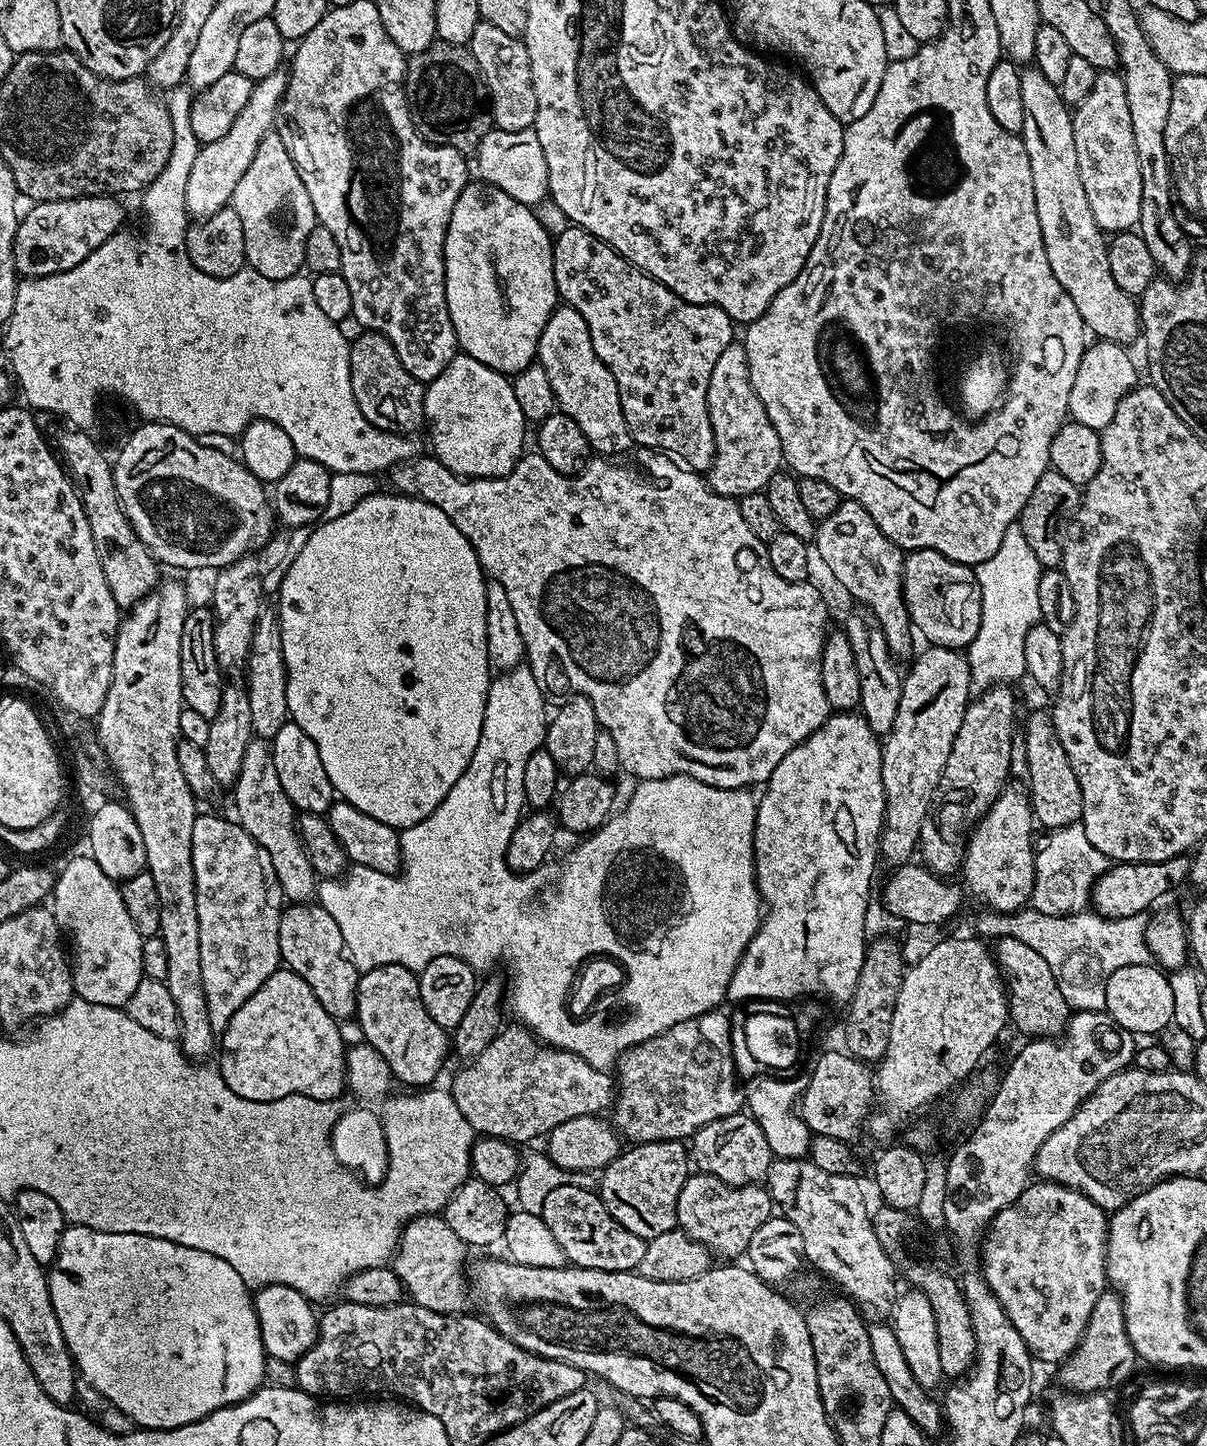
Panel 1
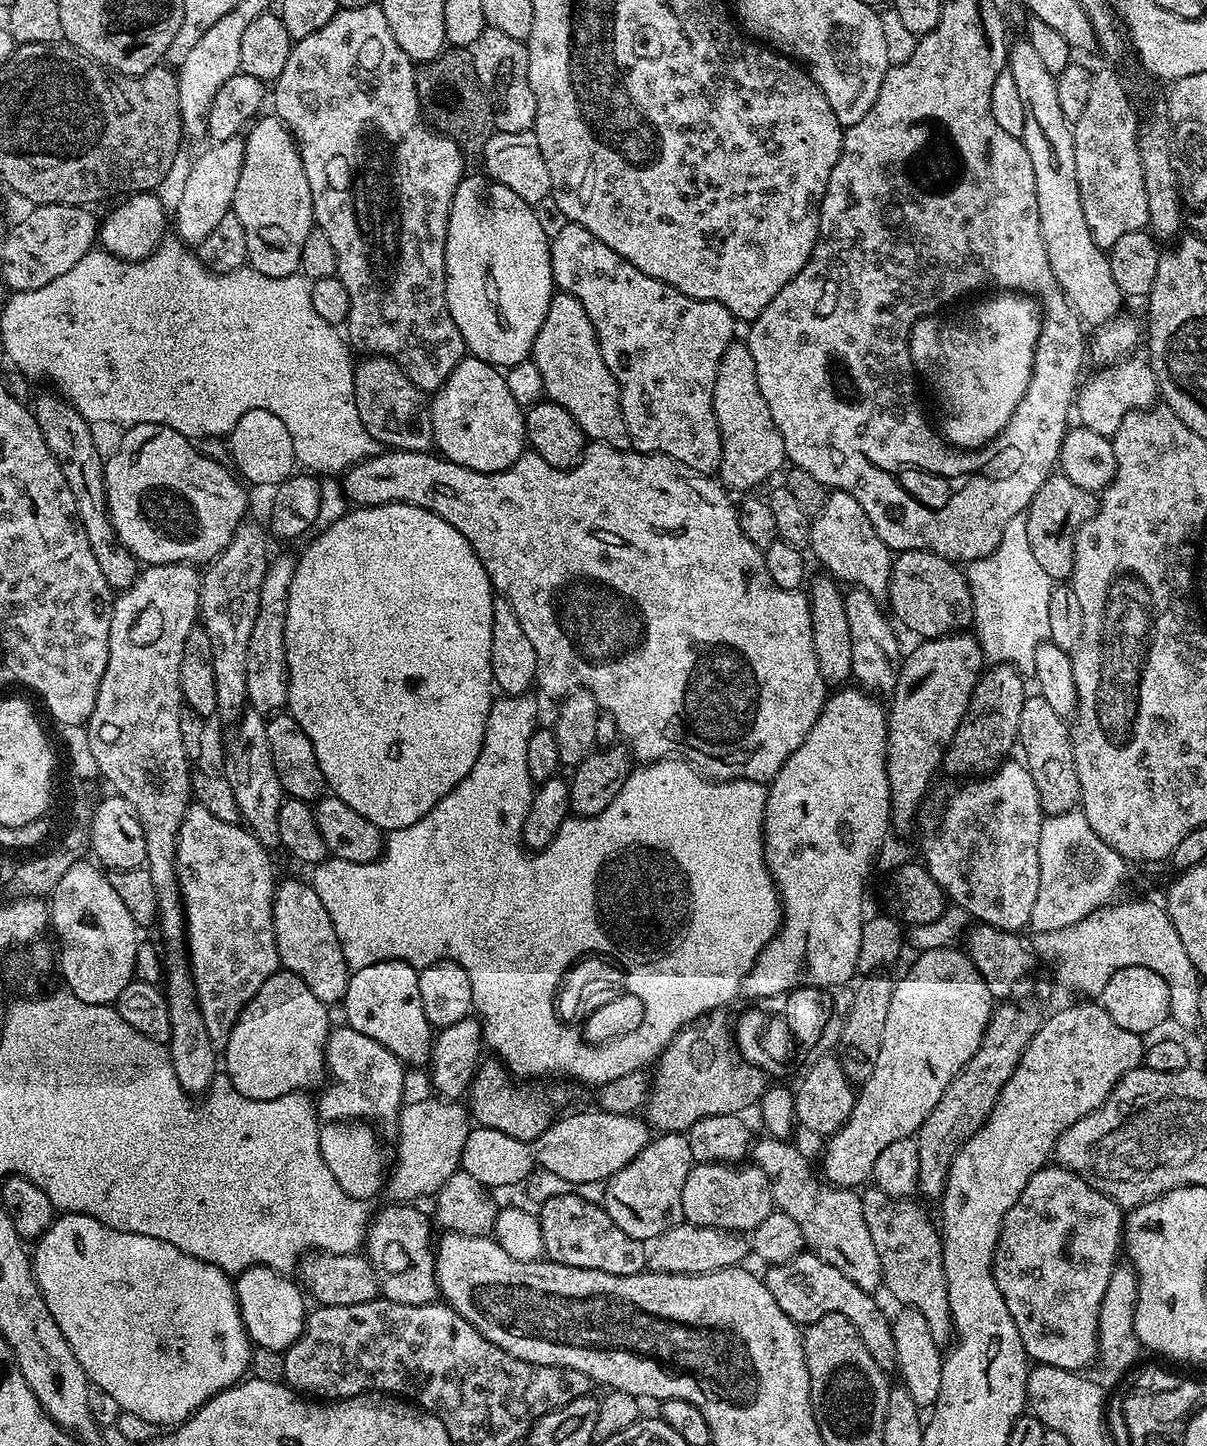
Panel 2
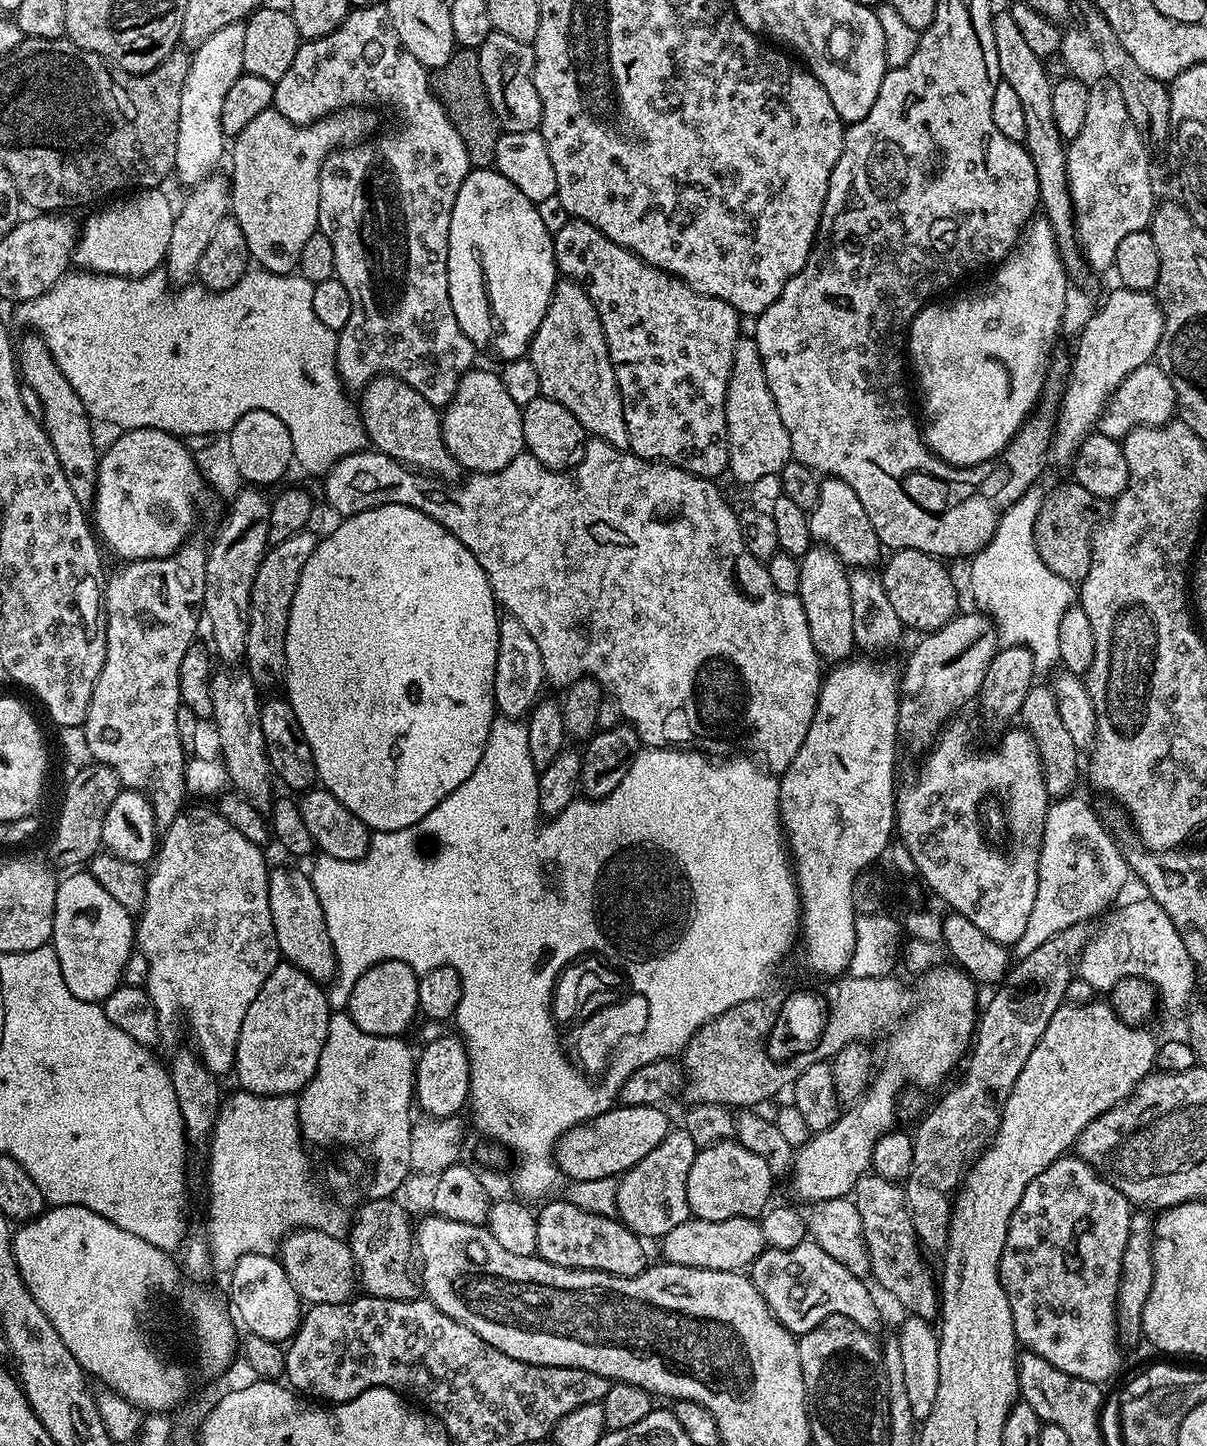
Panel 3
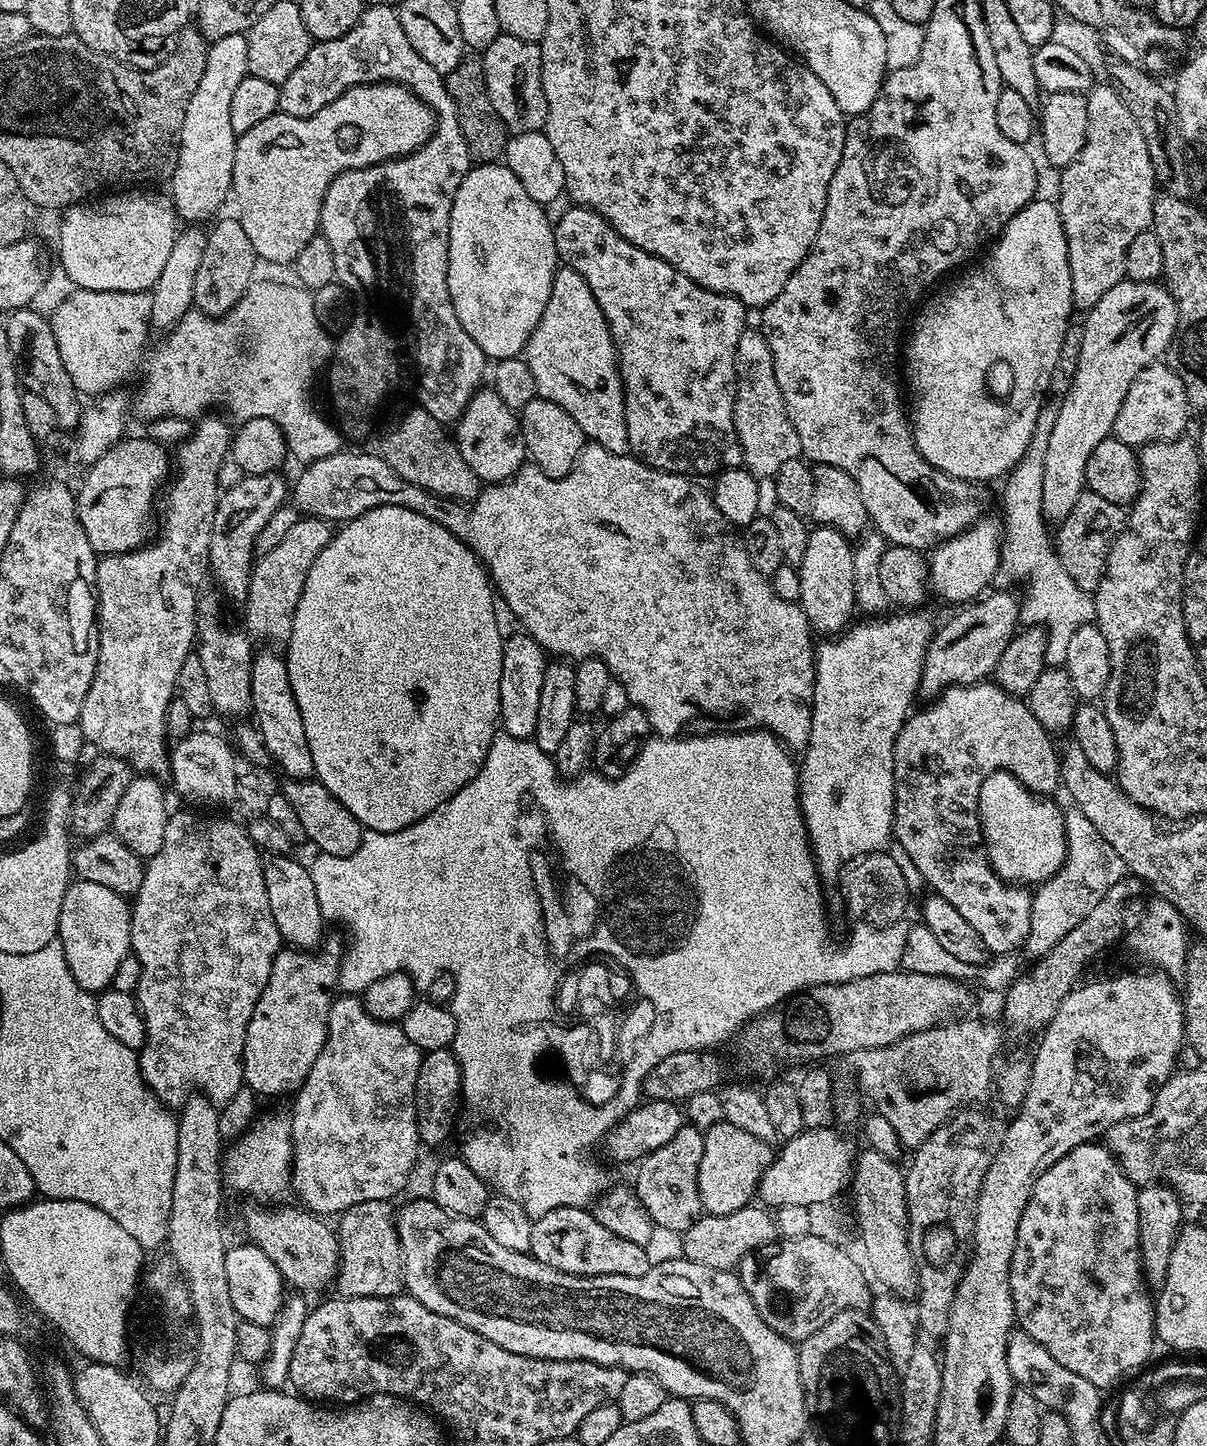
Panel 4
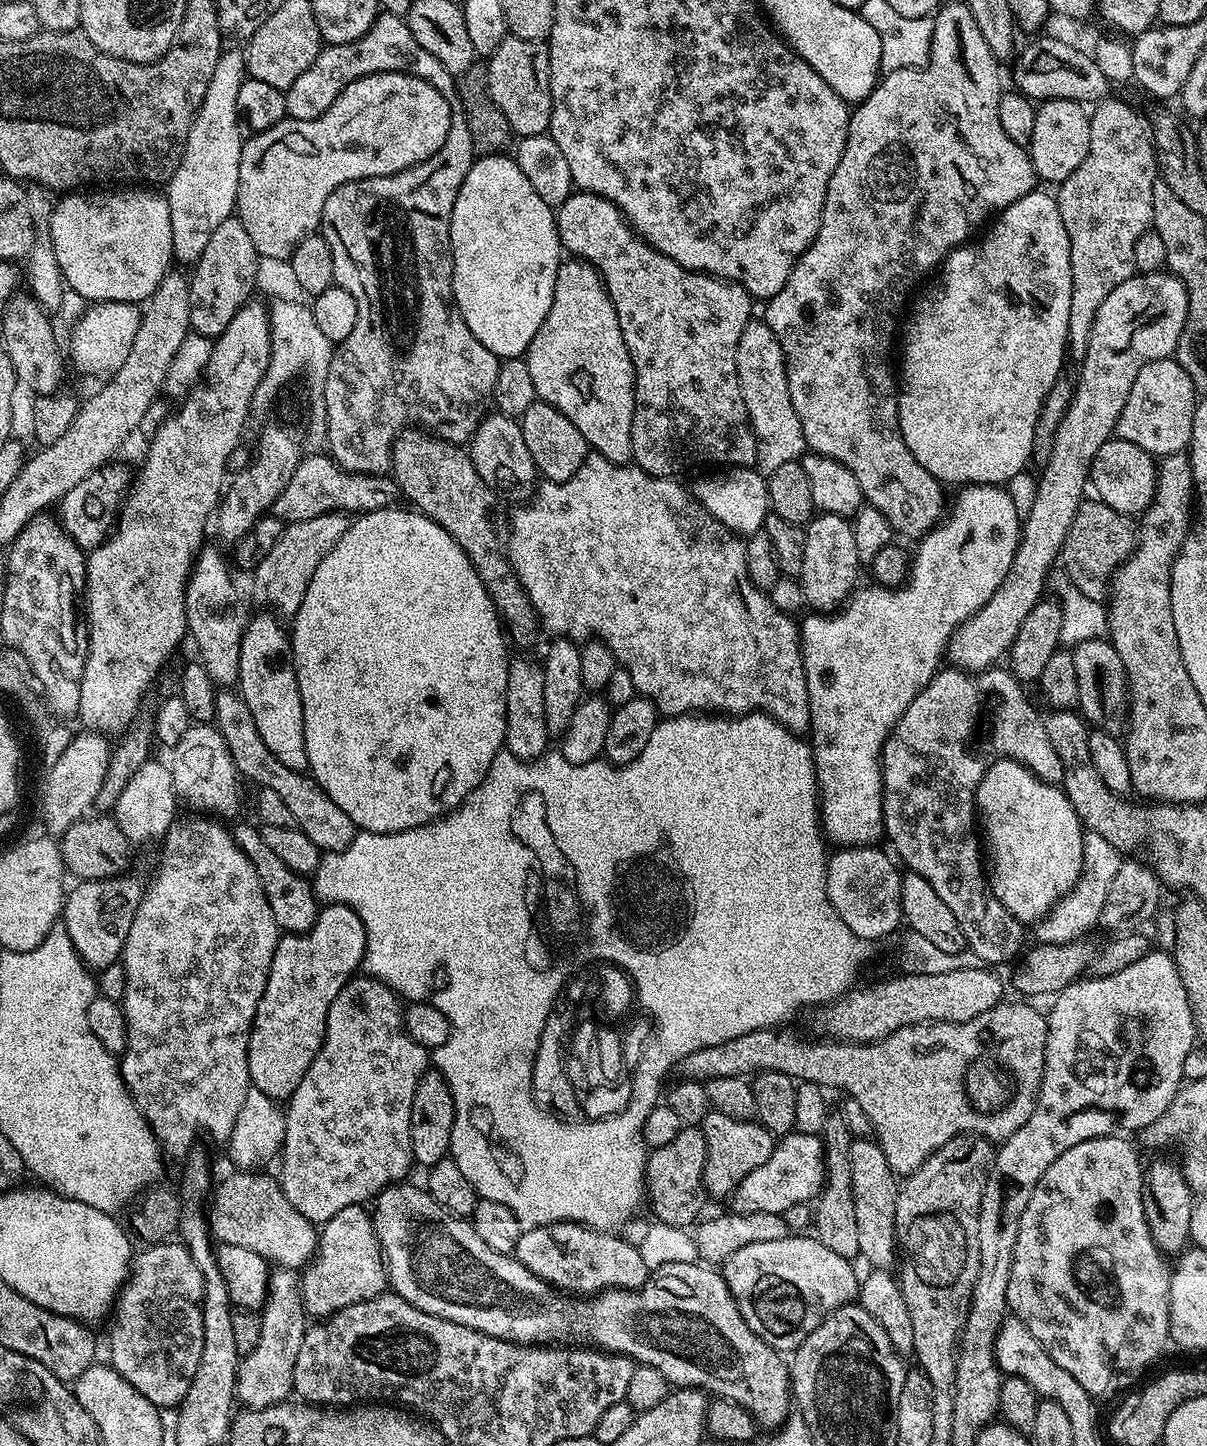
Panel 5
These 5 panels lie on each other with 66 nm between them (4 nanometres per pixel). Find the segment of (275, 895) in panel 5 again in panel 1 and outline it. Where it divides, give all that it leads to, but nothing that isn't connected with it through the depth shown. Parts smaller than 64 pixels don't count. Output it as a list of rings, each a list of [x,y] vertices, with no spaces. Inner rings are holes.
[[[292,902],[280,913],[278,922],[278,946],[280,947],[280,959],[310,990],[314,990],[314,998],[322,1002],[322,1010],[330,1014],[337,1022],[352,1020],[356,1015],[356,991],[361,973],[356,971],[352,964],[352,959],[344,951],[342,942],[342,930],[338,930],[338,922],[326,914],[326,910],[319,902]]]

